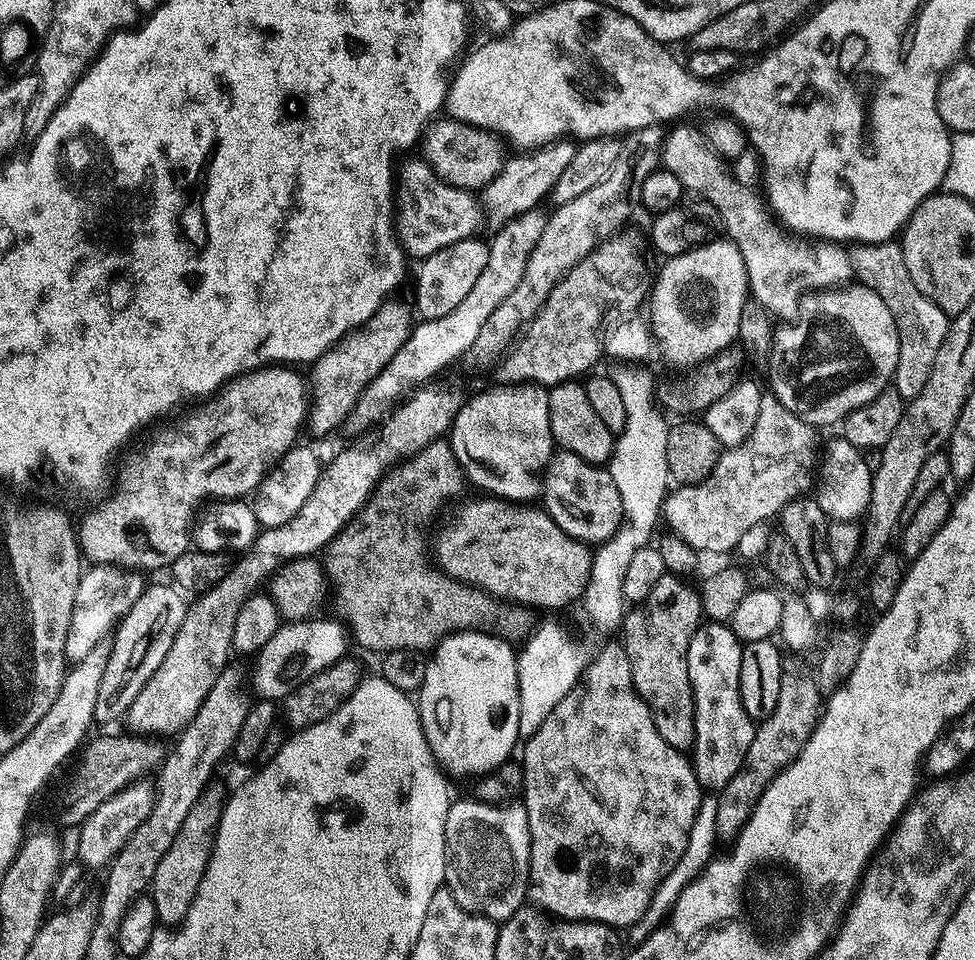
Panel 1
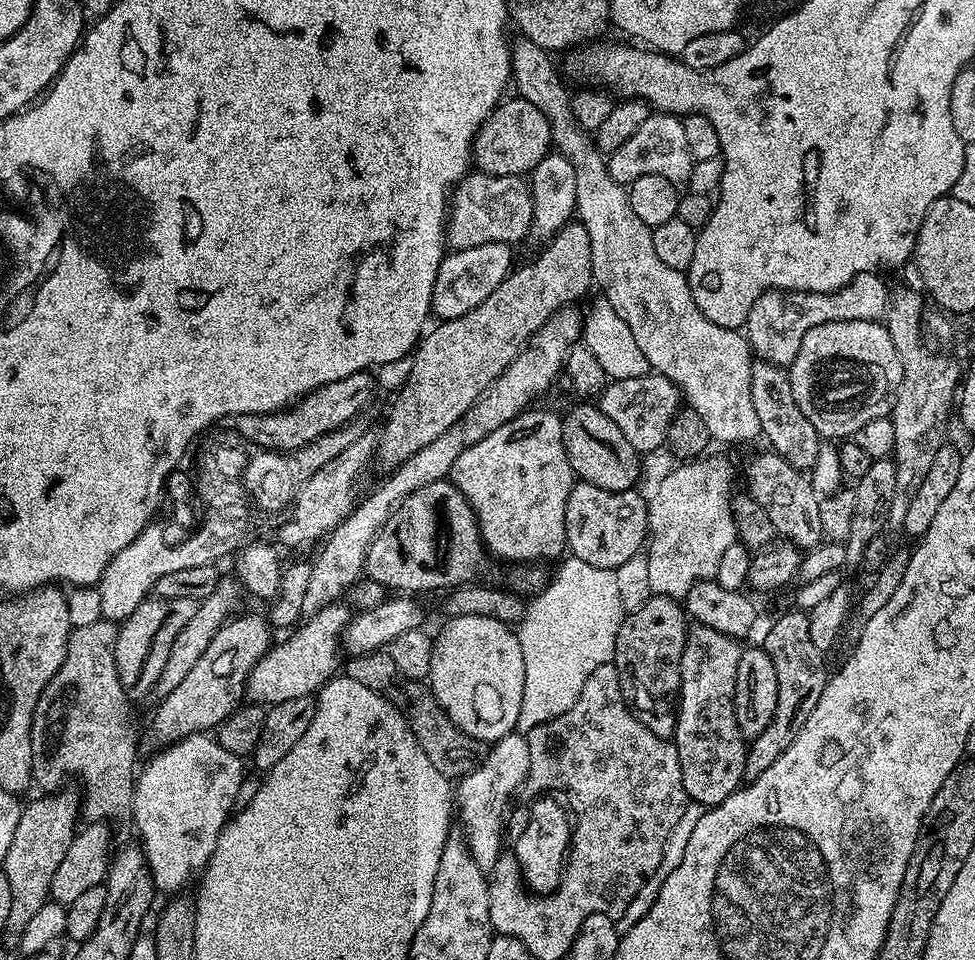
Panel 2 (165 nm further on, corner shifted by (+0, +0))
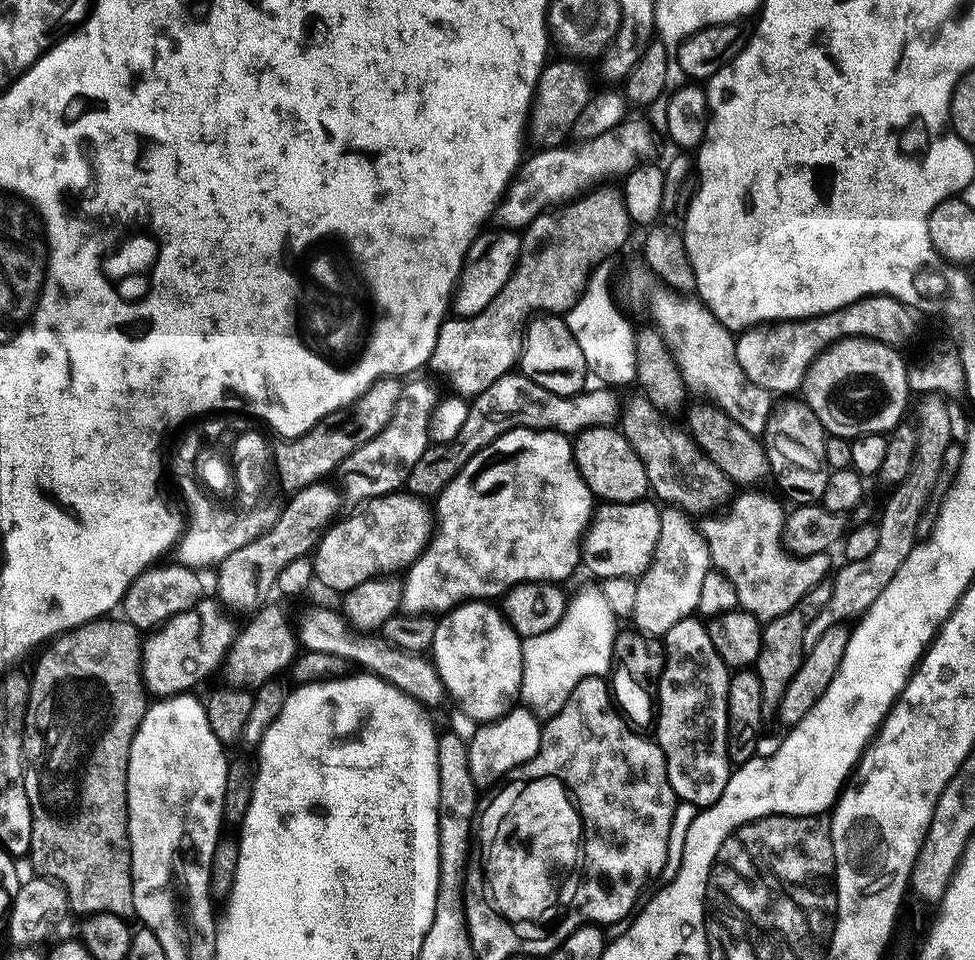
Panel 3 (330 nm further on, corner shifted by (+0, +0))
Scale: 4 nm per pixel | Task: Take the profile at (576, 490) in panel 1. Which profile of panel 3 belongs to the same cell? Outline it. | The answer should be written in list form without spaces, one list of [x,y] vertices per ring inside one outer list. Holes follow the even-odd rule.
[[[647,499],[629,504],[601,503],[588,521],[588,531],[582,537],[582,564],[601,581],[606,578],[630,576],[639,578],[654,558],[654,546],[658,546],[661,509]]]

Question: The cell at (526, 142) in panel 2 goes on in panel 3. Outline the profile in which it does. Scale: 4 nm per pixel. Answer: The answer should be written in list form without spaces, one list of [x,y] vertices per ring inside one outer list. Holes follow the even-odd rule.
[[[571,58],[560,59],[553,64],[552,61],[545,63],[532,96],[532,106],[528,109],[526,132],[530,138],[532,135],[533,142],[541,149],[561,147],[571,137],[574,121],[582,110],[586,110],[586,102],[590,98],[585,65]]]

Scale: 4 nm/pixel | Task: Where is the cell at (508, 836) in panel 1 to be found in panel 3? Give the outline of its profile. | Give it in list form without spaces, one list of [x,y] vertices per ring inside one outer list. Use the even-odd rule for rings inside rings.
[[[523,706],[511,708],[506,715],[481,723],[477,728],[480,729],[468,740],[470,774],[477,789],[484,790],[496,783],[499,785],[505,777],[515,773],[521,764],[534,759],[540,749],[541,721]]]

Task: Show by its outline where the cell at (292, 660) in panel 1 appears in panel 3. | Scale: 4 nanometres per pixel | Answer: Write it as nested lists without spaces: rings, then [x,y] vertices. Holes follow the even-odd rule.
[[[515,428],[478,450],[462,466],[462,470],[447,486],[440,491],[434,500],[434,524],[432,541],[424,547],[424,553],[412,563],[402,576],[400,589],[400,606],[408,614],[443,614],[452,611],[459,604],[467,604],[470,600],[491,601],[491,596],[503,597],[508,589],[515,584],[525,584],[527,580],[547,580],[549,582],[564,582],[564,579],[582,564],[582,537],[588,531],[588,521],[592,519],[594,497],[586,482],[576,469],[576,459],[572,457],[572,440],[563,432],[537,430],[534,428]]]

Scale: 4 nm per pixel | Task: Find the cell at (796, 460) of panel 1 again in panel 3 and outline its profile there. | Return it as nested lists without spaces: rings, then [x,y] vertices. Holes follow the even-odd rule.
[[[668,506],[660,513],[658,546],[654,546],[654,558],[644,575],[636,580],[638,594],[630,620],[645,636],[663,638],[674,626],[674,622],[689,619],[696,612],[698,593],[702,591],[702,581],[712,568],[712,555],[704,540],[703,531],[692,525],[689,513]]]

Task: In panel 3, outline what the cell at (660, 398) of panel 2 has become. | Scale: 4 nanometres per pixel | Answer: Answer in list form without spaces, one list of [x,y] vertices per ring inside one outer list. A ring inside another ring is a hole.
[[[509,374],[498,378],[482,394],[478,394],[471,401],[468,413],[460,424],[453,440],[445,444],[429,443],[427,450],[414,462],[414,470],[408,475],[407,491],[413,496],[421,498],[435,498],[440,491],[449,484],[470,462],[470,458],[478,450],[482,450],[494,438],[506,434],[515,428],[534,428],[537,430],[551,430],[565,434],[575,434],[587,428],[612,426],[621,419],[622,400],[615,396],[613,389],[608,386],[589,387],[577,396],[559,396],[550,394],[538,382],[526,378],[523,374]]]

